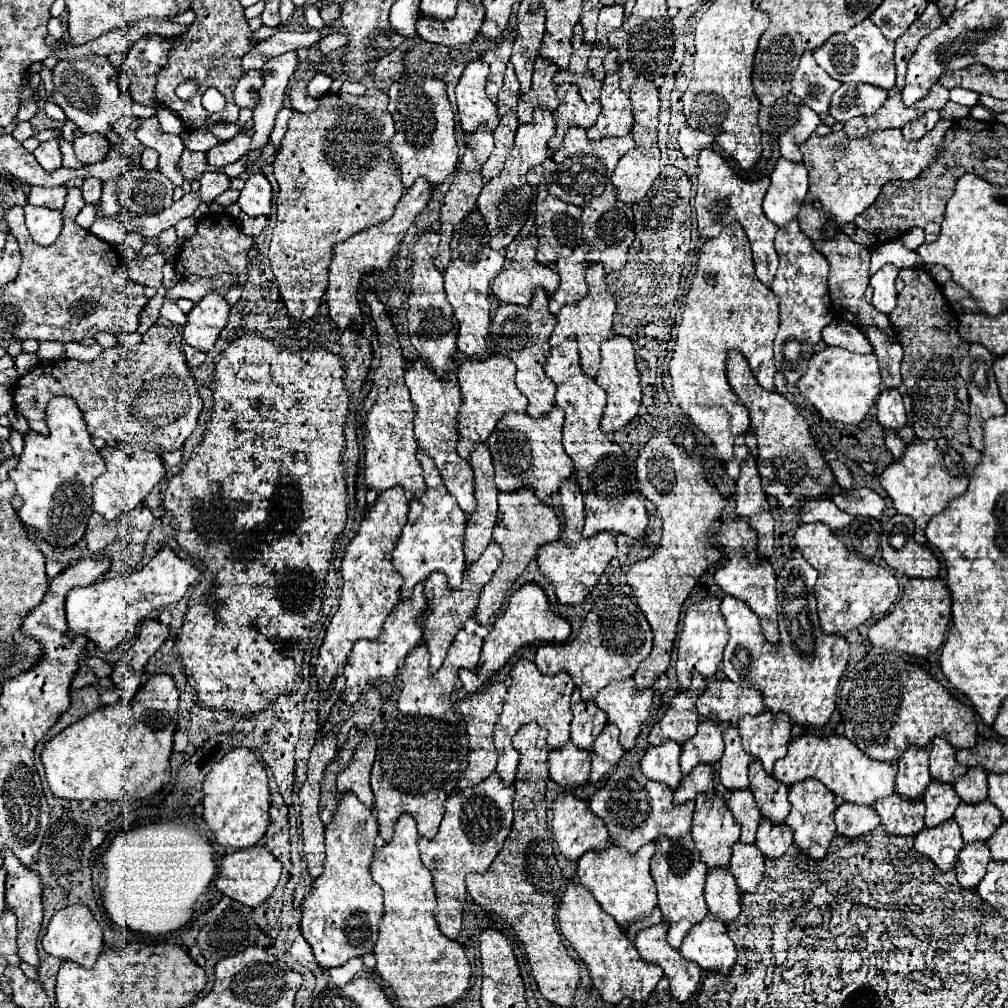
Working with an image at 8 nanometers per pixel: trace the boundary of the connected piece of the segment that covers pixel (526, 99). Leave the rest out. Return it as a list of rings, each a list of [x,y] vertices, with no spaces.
[[[537,57],[535,61],[535,71],[533,71],[533,89],[527,95],[519,97],[519,123],[529,123],[531,113],[537,107],[545,107],[549,111],[555,111],[559,101],[555,95],[557,85],[553,83],[555,73],[559,71],[557,65],[543,61]]]

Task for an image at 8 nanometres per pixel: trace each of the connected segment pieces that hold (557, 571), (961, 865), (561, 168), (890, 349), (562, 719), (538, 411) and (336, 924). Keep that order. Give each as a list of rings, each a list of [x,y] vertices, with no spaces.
[[[571,479],[561,485],[559,489],[561,499],[563,499],[563,515],[565,515],[565,525],[559,535],[559,541],[553,545],[543,545],[539,549],[539,571],[551,581],[557,601],[561,605],[579,605],[587,597],[587,593],[599,583],[601,573],[609,565],[609,561],[615,557],[617,547],[615,547],[615,537],[611,533],[597,533],[589,539],[581,535],[583,529],[583,497],[579,485]]]
[[[975,843],[975,845],[965,845],[959,851],[957,857],[957,881],[965,889],[975,889],[981,883],[981,877],[985,877],[985,869],[989,863],[989,847],[987,843]]]
[[[573,127],[565,135],[563,145],[549,159],[545,159],[541,165],[533,167],[527,173],[527,183],[531,187],[545,185],[547,191],[551,195],[559,197],[561,201],[583,207],[585,201],[603,193],[605,185],[609,183],[609,179],[613,175],[613,169],[615,169],[617,161],[633,147],[635,147],[635,141],[633,141],[631,135],[611,137],[611,139],[603,139],[603,141],[589,141],[585,129]]]
[[[869,327],[867,337],[875,349],[877,359],[879,359],[883,387],[885,389],[897,389],[901,385],[901,373],[899,373],[899,363],[903,357],[901,345],[893,339],[885,337],[885,333],[879,331],[877,327]]]
[[[517,661],[511,669],[511,687],[505,697],[503,713],[499,721],[495,723],[495,747],[499,753],[497,759],[497,773],[503,781],[503,785],[513,785],[515,781],[515,771],[517,771],[517,751],[511,747],[513,735],[521,729],[523,723],[537,723],[547,729],[547,743],[553,749],[563,747],[569,741],[569,723],[573,719],[571,715],[571,695],[573,695],[573,681],[567,673],[557,673],[557,675],[543,675],[535,663],[531,661]]]
[[[541,289],[535,293],[533,303],[529,307],[519,307],[519,305],[501,305],[491,321],[489,327],[489,339],[495,349],[495,353],[501,353],[509,357],[517,365],[517,375],[515,383],[519,391],[529,399],[527,405],[527,415],[531,417],[543,417],[555,407],[555,383],[549,381],[549,377],[543,373],[543,365],[549,357],[549,337],[555,327],[555,315],[549,313],[547,309],[549,295]]]
[[[353,793],[341,797],[331,825],[325,829],[325,869],[303,901],[301,931],[323,969],[345,965],[353,957],[373,953],[379,921],[383,917],[383,893],[373,881],[369,865],[375,853],[377,817]]]

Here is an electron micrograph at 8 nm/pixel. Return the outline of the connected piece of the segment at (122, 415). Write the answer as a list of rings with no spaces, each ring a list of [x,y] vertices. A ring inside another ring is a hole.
[[[151,325],[143,333],[143,341],[137,345],[117,343],[109,349],[103,349],[95,361],[83,363],[75,359],[59,359],[51,363],[39,363],[25,377],[21,377],[13,387],[13,399],[19,411],[27,417],[29,427],[41,435],[47,433],[45,391],[49,395],[73,397],[83,411],[89,433],[93,437],[105,439],[109,447],[121,447],[121,441],[127,441],[129,445],[129,437],[137,437],[137,441],[153,441],[153,449],[157,449],[161,455],[171,449],[181,449],[185,439],[193,433],[203,407],[183,353],[177,349],[171,331],[161,325]],[[161,389],[165,389],[165,393],[177,393],[177,397],[185,397],[185,409],[181,409],[181,413],[177,413],[169,425],[153,429],[153,425],[145,425],[145,421],[133,413],[133,401],[137,401],[137,397],[145,397],[145,393],[161,393]]]

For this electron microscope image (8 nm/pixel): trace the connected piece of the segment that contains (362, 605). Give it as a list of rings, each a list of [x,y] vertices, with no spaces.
[[[387,489],[383,491],[375,505],[367,511],[365,519],[361,521],[361,527],[353,541],[347,547],[347,553],[343,557],[343,593],[339,599],[339,609],[327,627],[325,643],[319,651],[319,663],[317,663],[317,679],[319,679],[319,665],[339,665],[343,671],[345,661],[359,639],[377,639],[381,635],[385,617],[391,613],[391,609],[397,603],[399,585],[401,579],[395,575],[395,569],[391,567],[391,553],[397,545],[397,539],[401,535],[401,529],[407,521],[407,499],[403,495],[403,489]]]

